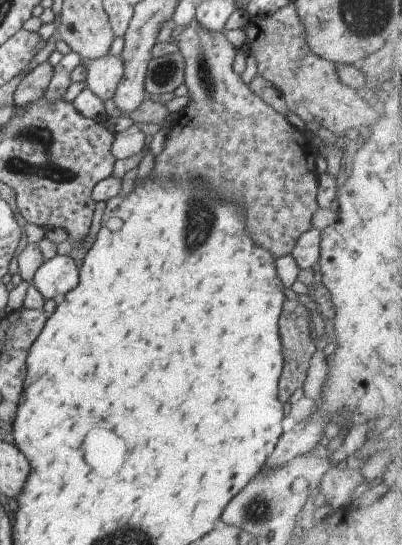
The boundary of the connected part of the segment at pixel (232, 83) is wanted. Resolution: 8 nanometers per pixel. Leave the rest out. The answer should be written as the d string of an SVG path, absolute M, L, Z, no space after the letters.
M194 16L184 25L176 44L185 65L183 84L187 89L188 102L166 132L164 146L154 157L148 177L158 183L166 179L198 179L202 183L210 181L210 185L214 185L218 191L232 191L232 195L238 197L236 202L244 203L246 237L252 239L252 245L266 249L275 258L287 255L292 251L296 239L312 228L309 221L317 208L316 149L312 141L290 125L282 114L261 101L241 81L240 75L232 71L230 65L235 48L226 40L223 31L206 31L198 25Z

